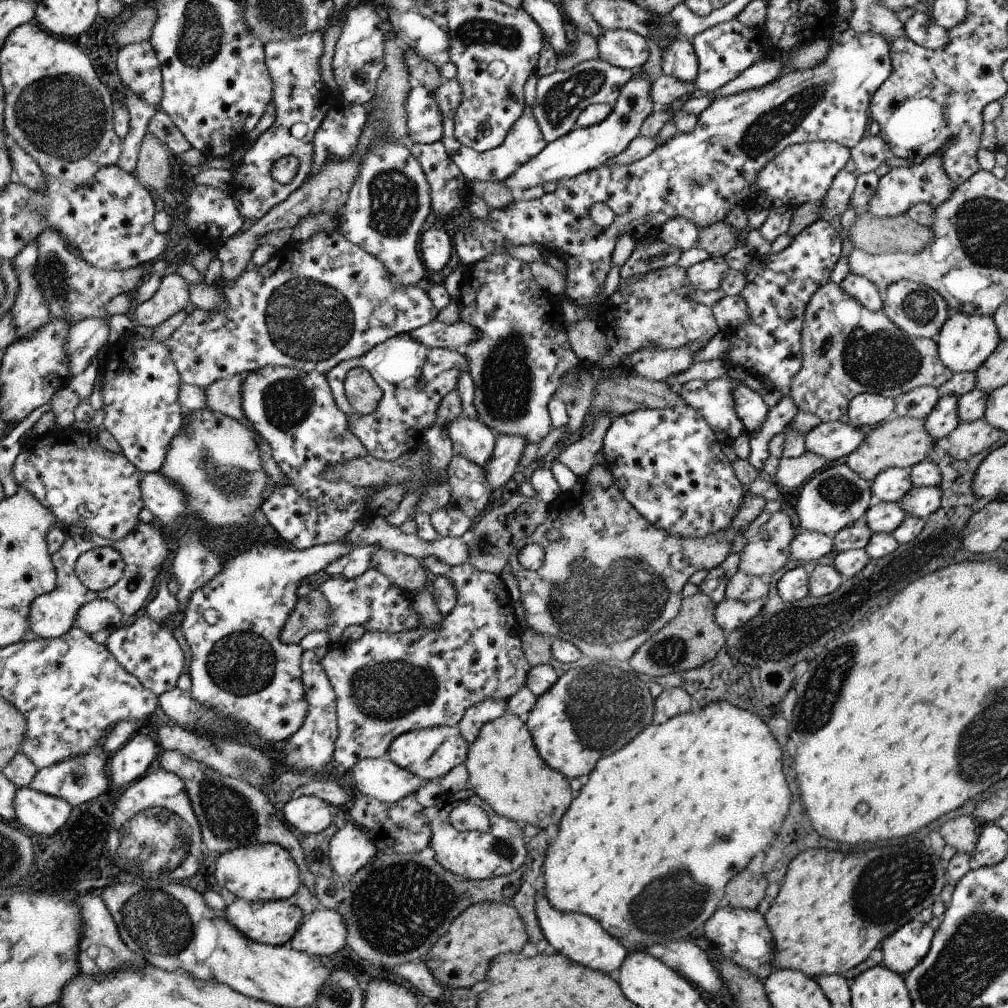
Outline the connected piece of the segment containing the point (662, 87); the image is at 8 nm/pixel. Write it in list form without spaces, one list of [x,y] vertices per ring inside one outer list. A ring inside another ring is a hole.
[[[662,74],[650,84],[650,100],[656,108],[668,109],[682,96],[690,97],[696,94],[698,93],[695,82],[682,82],[674,76]]]

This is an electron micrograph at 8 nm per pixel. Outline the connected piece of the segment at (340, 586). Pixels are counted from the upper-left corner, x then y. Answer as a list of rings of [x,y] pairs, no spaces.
[[[370,568],[366,570],[364,574],[356,576],[356,578],[330,578],[330,580],[326,580],[326,582],[322,584],[320,590],[327,600],[329,610],[332,610],[330,626],[326,628],[326,633],[329,635],[329,641],[332,643],[338,642],[344,630],[350,625],[362,625],[367,631],[372,630],[392,633],[418,629],[418,626],[420,626],[420,618],[418,618],[416,612],[412,610],[411,595],[400,588],[400,586],[394,584],[383,571]]]

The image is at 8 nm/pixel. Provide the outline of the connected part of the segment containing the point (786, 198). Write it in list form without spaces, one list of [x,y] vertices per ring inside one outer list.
[[[815,141],[788,146],[760,170],[758,180],[752,184],[749,196],[744,202],[736,204],[735,209],[730,210],[730,214],[723,222],[732,226],[736,232],[740,232],[738,236],[741,243],[744,243],[749,232],[753,230],[746,220],[746,214],[750,208],[756,207],[760,200],[769,208],[785,207],[792,210],[798,209],[806,202],[818,202],[826,197],[832,187],[832,180],[838,172],[845,169],[848,160],[851,160],[850,149],[833,141]]]

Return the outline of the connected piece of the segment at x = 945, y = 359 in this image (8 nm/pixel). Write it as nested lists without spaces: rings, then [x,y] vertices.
[[[951,312],[948,320],[944,322],[938,336],[938,358],[942,366],[953,374],[962,372],[975,372],[996,350],[1001,339],[993,318]]]

